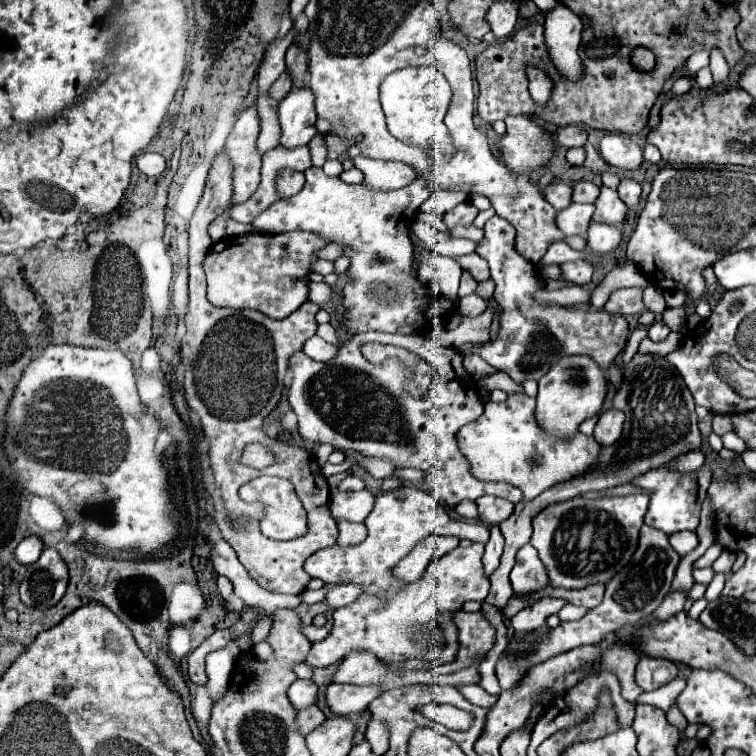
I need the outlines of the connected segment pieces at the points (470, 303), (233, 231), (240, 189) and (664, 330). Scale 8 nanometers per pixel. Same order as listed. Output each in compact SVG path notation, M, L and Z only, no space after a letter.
M472 293L460 298L458 308L462 316L474 318L485 311L487 302L475 293Z
M227 219L225 227L227 227L227 235L247 235L247 233L255 233L257 231L251 225L241 225L241 223L235 223L233 219Z
M251 105L245 111L241 111L225 143L225 153L233 161L233 205L249 199L259 185L261 153L257 151L257 137L259 115L257 107Z
M655 321L655 323L649 327L649 339L651 339L651 341L663 341L669 333L671 333L671 329L669 329L665 323L661 323L661 321Z

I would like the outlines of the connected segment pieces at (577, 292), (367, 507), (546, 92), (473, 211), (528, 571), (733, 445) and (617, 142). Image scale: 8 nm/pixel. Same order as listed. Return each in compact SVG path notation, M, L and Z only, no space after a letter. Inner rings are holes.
M579 285L567 287L567 289L557 289L557 291L537 291L533 293L533 297L539 303L557 303L557 305L577 305L577 303L589 303L591 291L583 289Z
M367 489L361 491L333 491L331 495L331 515L335 519L345 519L351 523L363 523L371 513L375 495Z
M525 67L525 73L529 77L529 93L531 99L537 105L545 105L551 99L551 91L553 91L553 81L549 79L549 75L545 75L545 71L541 73L539 67Z
M461 203L453 211L449 211L443 221L449 229L453 229L455 225L471 225L473 219L477 217L477 213L479 213L479 209L473 207L471 203Z
M523 545L515 555L515 567L511 571L511 585L517 593L545 589L545 567L531 545Z
M727 433L727 435L723 435L723 446L725 449L733 451L733 453L739 453L739 455L747 449L745 441L743 441L741 437L737 437L735 433Z
M607 133L601 139L601 157L623 171L633 171L643 163L643 151L641 147L631 141L629 135L621 133Z

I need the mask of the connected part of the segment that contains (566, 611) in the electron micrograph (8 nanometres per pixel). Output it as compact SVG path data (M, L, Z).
M567 604L558 613L558 617L561 621L572 621L581 619L590 609L583 606L576 606L572 604Z

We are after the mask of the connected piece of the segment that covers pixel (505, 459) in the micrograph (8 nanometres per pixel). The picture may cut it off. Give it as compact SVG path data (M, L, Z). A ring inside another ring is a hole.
M519 393L509 395L501 403L487 403L485 413L477 421L461 427L461 433L457 435L461 453L469 457L473 477L505 481L511 485L517 483L515 487L523 491L525 501L533 501L553 485L595 469L595 461L601 451L601 445L583 433L577 433L569 445L561 445L561 441L557 441L557 437L549 437L549 433L541 433L541 429L533 425L533 405L535 399Z

